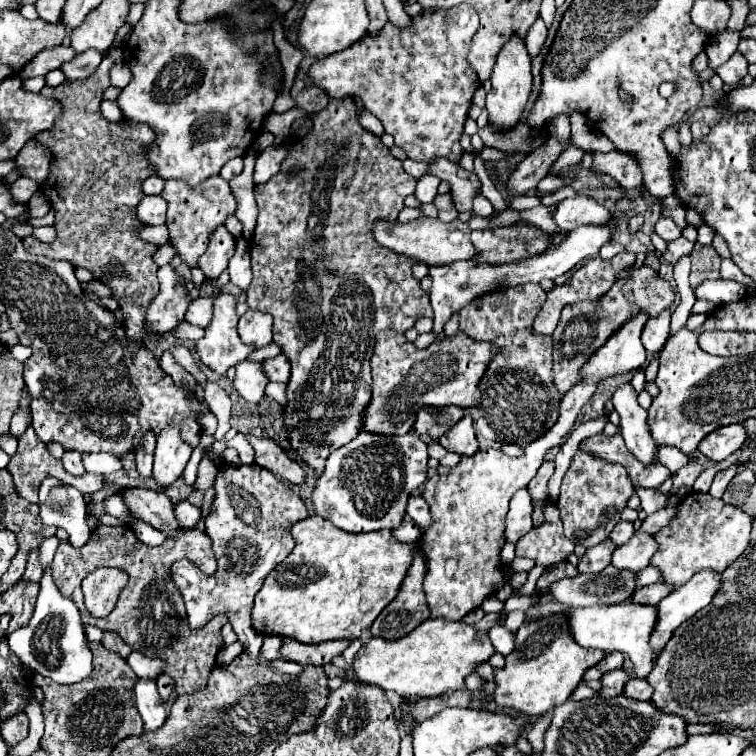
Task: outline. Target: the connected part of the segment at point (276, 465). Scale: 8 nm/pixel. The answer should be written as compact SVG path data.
M245 435L247 441L253 445L255 449L255 463L263 469L269 469L273 475L279 475L295 485L299 485L305 477L305 471L291 461L285 451L273 441L273 439L265 439L265 437L255 437L255 435Z

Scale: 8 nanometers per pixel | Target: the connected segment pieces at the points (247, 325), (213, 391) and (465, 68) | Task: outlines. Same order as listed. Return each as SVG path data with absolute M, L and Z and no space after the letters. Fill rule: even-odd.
M247 311L241 319L239 319L239 337L243 343L249 343L255 349L267 347L273 343L271 339L271 325L273 325L273 317L261 311Z
M207 381L203 387L205 393L205 401L209 405L209 411L219 419L219 427L215 431L215 437L221 439L227 431L229 431L229 413L231 413L231 399L225 393L225 389L221 389L221 385L217 381Z
M465 3L451 9L429 9L421 17L413 17L413 25L409 29L401 31L387 23L379 35L365 37L345 51L317 59L309 67L307 75L311 83L317 83L317 87L321 87L329 97L355 97L383 123L385 131L395 137L395 145L401 147L409 159L429 161L433 157L447 157L451 161L459 161L463 153L459 137L463 133L471 99L479 87L479 79L467 63L469 41L477 27L479 17L475 9Z

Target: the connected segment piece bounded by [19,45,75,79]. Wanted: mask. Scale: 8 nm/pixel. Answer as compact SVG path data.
M53 47L53 49L45 49L41 53L35 55L33 61L29 61L23 71L19 73L21 79L29 79L29 77L37 77L37 75L47 75L49 71L57 69L61 63L65 61L71 61L75 57L73 49L71 47Z

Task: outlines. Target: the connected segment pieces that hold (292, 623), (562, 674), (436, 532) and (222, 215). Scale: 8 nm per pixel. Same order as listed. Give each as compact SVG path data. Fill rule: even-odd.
M311 515L297 521L291 527L291 535L295 541L293 551L269 573L253 603L251 621L259 635L281 635L297 639L299 643L323 643L329 639L359 637L363 629L373 625L383 607L391 603L411 563L413 545L399 543L387 529L371 533L347 533L335 527L331 521Z
M553 615L541 621L523 623L521 629L515 633L515 649L509 655L505 655L505 667L495 669L493 699L497 707L503 711L515 711L521 715L537 715L537 717L544 715L526 736L534 753L543 751L544 733L552 721L552 715L545 713L551 707L565 703L571 691L579 685L585 669L597 665L603 659L603 655L605 655L603 651L579 647L573 641L563 615Z
M637 311L629 319L629 323L623 323L607 339L607 343L589 357L589 363L585 363L585 367L581 369L581 375L585 375L585 379L581 379L581 383L575 383L561 397L557 423L541 439L529 443L529 447L523 449L523 455L507 457L499 449L487 447L471 457L463 457L461 463L453 467L451 475L433 475L431 479L427 479L423 499L431 507L433 525L421 535L419 545L423 549L423 555L427 557L427 575L423 587L431 617L459 621L465 613L479 607L485 597L505 585L499 551L503 547L501 533L511 497L515 495L515 491L525 489L527 483L535 477L545 453L551 447L561 445L561 441L571 433L581 407L593 399L599 381L643 367L647 351L641 345L639 335L645 321L647 315L643 311Z
M215 175L213 179L205 179L201 187L189 187L185 181L171 179L171 181L165 181L161 197L169 203L169 209L167 209L169 243L177 249L177 253L187 265L197 265L197 259L207 249L209 233L215 227L223 225L227 215L235 213L235 197L229 189L229 183L219 175Z

